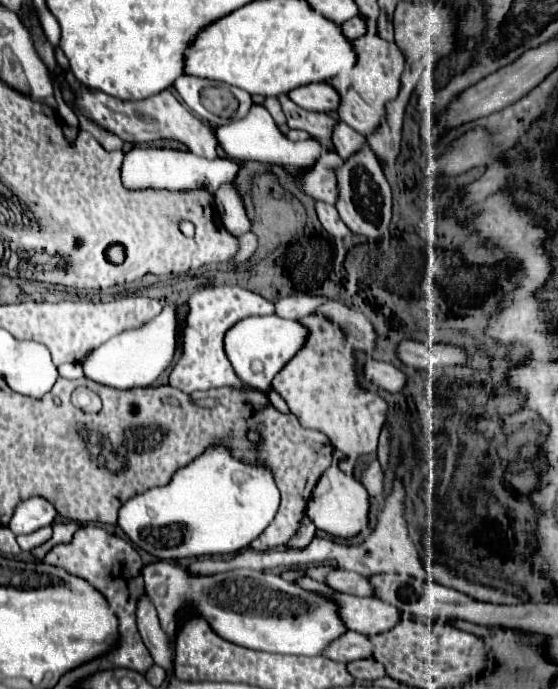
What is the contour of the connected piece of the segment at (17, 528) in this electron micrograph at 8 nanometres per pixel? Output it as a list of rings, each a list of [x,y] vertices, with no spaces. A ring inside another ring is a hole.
[[[30,497],[16,507],[14,517],[8,527],[14,535],[32,533],[40,527],[52,525],[56,517],[58,517],[58,509],[54,507],[54,503],[50,503],[44,497]]]

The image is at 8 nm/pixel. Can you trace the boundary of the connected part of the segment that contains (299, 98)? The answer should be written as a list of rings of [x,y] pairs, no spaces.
[[[306,85],[306,89],[296,89],[290,99],[306,111],[332,113],[340,107],[338,91],[332,85]]]

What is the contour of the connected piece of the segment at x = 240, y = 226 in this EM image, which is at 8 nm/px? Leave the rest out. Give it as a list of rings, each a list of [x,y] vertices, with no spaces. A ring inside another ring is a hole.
[[[226,181],[214,193],[214,203],[222,215],[224,227],[232,235],[244,235],[250,231],[250,219],[246,215],[244,199],[234,181]]]

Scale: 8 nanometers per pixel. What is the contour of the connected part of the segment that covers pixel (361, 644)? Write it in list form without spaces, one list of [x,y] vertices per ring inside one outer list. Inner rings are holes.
[[[348,631],[346,637],[340,637],[340,641],[334,641],[334,645],[330,645],[326,655],[332,657],[334,661],[350,663],[358,659],[370,659],[374,655],[374,647],[370,643],[370,637]]]

